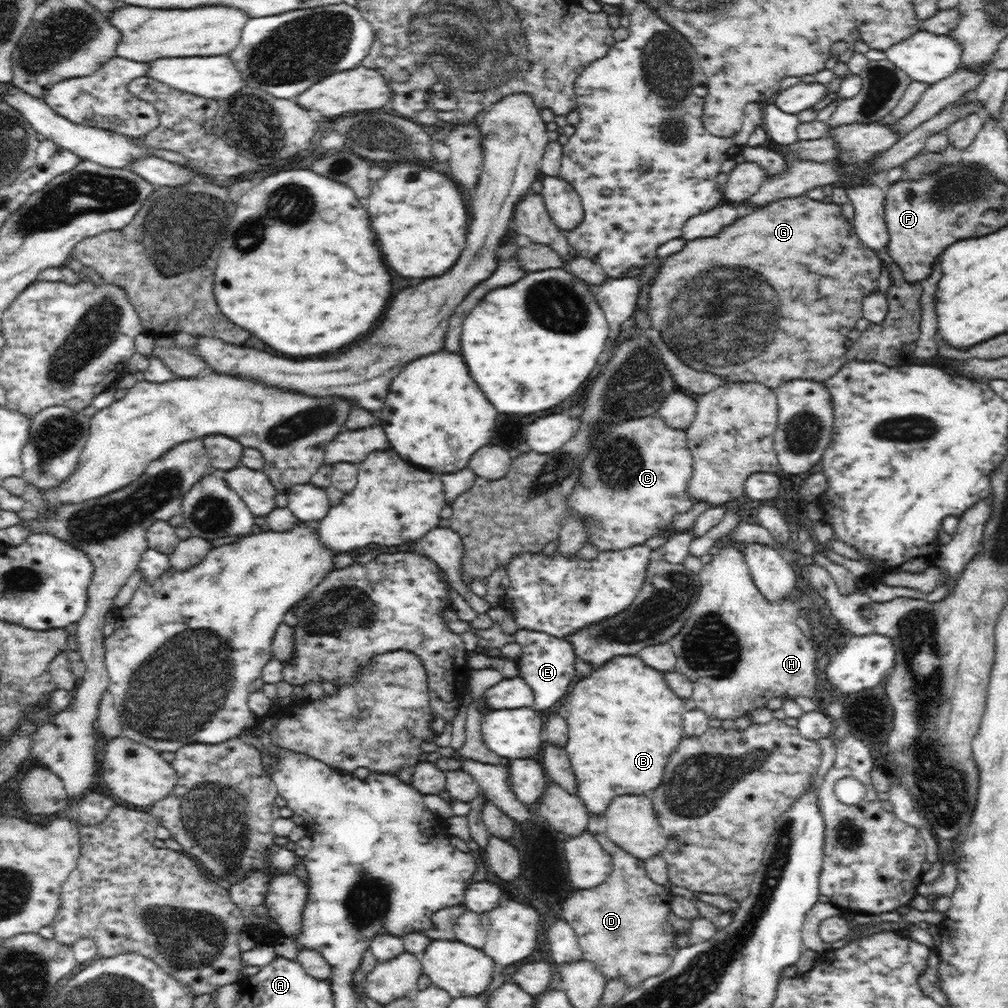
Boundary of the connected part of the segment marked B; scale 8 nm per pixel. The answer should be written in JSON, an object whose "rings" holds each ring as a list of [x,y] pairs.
{"rings":[[[638,655],[615,656],[603,662],[598,670],[593,670],[587,677],[581,677],[577,680],[572,692],[569,692],[569,698],[570,700],[566,703],[568,710],[568,737],[565,750],[577,781],[577,797],[582,799],[589,814],[604,815],[606,808],[608,808],[608,805],[615,796],[644,795],[659,792],[661,790],[660,784],[663,780],[664,769],[666,768],[668,759],[672,755],[672,752],[676,751],[678,744],[680,744],[684,738],[683,717],[686,712],[686,708],[684,708],[685,699],[680,698],[669,688],[664,678],[664,673],[644,664],[644,661],[642,661]]]}

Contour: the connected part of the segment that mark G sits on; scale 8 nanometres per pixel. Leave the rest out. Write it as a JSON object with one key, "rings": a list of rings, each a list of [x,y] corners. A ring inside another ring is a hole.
{"rings":[[[804,194],[776,200],[776,202],[752,209],[748,211],[747,215],[736,219],[730,226],[724,227],[719,233],[716,233],[716,236],[687,241],[683,250],[666,257],[666,260],[661,260],[659,266],[656,278],[648,286],[649,300],[646,310],[650,314],[651,327],[662,334],[662,340],[666,342],[666,346],[684,364],[688,364],[694,370],[726,377],[732,383],[760,382],[774,390],[776,387],[794,379],[816,380],[823,383],[825,380],[833,378],[839,372],[839,369],[844,367],[844,362],[847,361],[848,348],[846,348],[846,340],[848,339],[848,332],[855,328],[856,322],[863,317],[864,298],[872,292],[879,291],[878,277],[880,277],[883,264],[875,252],[868,249],[858,239],[853,221],[848,221],[844,217],[840,205],[813,200]],[[696,292],[700,292],[700,294],[702,292],[706,292],[706,294],[712,292],[712,298],[698,298],[698,302],[696,302]],[[714,314],[748,314],[748,316],[714,316]]]}

